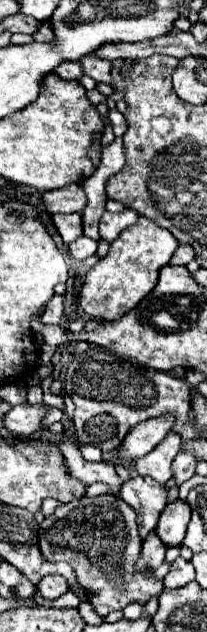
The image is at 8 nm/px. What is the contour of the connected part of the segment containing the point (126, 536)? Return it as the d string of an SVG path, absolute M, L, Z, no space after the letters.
M102 494L96 498L78 498L62 504L40 524L38 532L42 556L48 562L68 562L74 568L78 582L90 592L94 610L102 616L114 610L124 610L132 602L146 604L150 596L160 596L164 590L162 580L154 578L152 572L134 574L142 540L138 536L134 510L120 496Z

